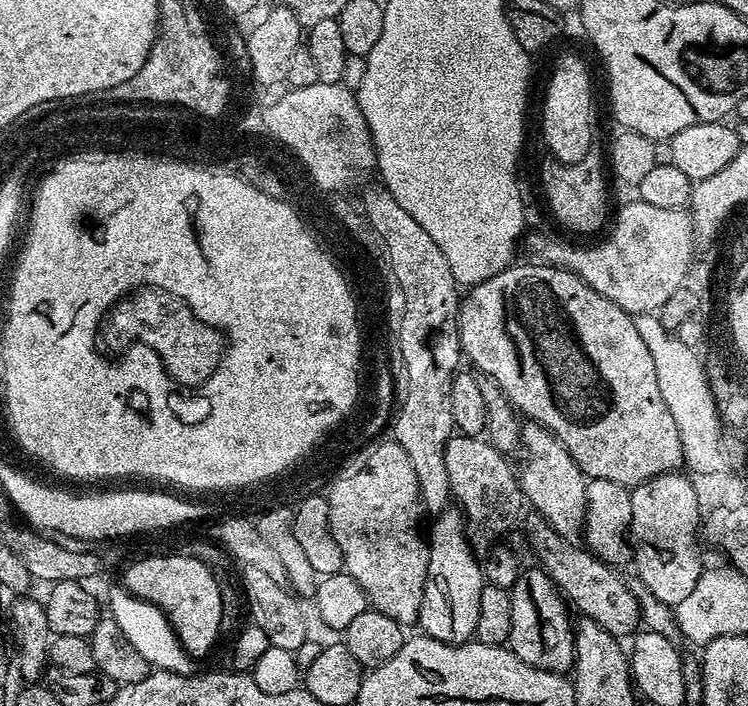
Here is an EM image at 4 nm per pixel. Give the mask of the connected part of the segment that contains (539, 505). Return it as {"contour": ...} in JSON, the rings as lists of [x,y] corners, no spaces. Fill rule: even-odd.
{"contour":[[[528,420],[523,423],[521,443],[523,451],[526,450],[532,456],[532,462],[526,463],[518,472],[525,501],[544,516],[566,542],[583,547],[585,510],[588,508],[587,477],[564,444],[548,428],[536,421]]]}

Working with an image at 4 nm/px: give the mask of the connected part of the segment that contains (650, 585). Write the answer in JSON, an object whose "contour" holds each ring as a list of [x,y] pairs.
{"contour":[[[673,470],[664,472],[660,476],[654,477],[652,480],[647,480],[645,484],[638,484],[635,488],[631,489],[632,497],[630,498],[630,514],[632,515],[632,526],[630,529],[630,560],[634,565],[636,563],[635,579],[640,581],[646,586],[646,590],[654,594],[659,602],[674,606],[678,602],[682,602],[682,598],[686,598],[694,591],[694,586],[698,586],[698,578],[700,573],[705,571],[706,564],[700,561],[700,548],[696,545],[696,531],[701,531],[702,528],[702,512],[700,516],[700,496],[696,493],[696,488],[683,476],[683,471]]]}

